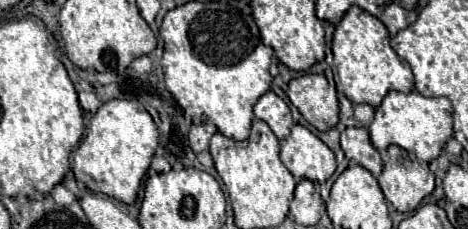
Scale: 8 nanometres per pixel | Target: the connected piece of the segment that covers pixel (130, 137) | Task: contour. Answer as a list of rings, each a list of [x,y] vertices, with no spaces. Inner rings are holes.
[[[128,98],[108,100],[92,116],[88,134],[74,154],[74,176],[90,192],[134,204],[158,144],[158,128],[142,104]]]

